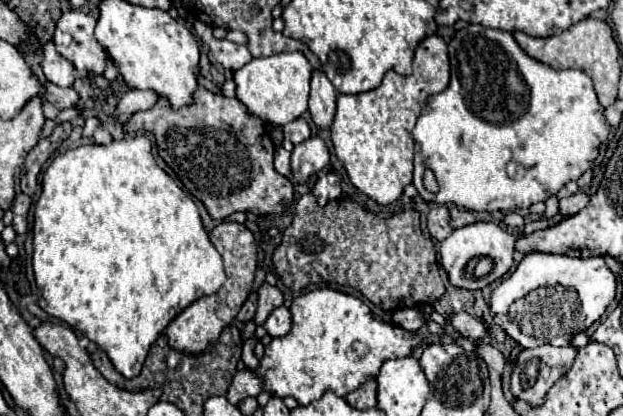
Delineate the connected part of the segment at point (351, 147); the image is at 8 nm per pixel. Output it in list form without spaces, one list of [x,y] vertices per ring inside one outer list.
[[[432,34],[426,36],[414,54],[414,72],[410,76],[400,76],[394,70],[388,70],[382,84],[370,92],[362,94],[340,94],[338,96],[338,110],[332,122],[332,144],[336,158],[342,162],[342,166],[348,170],[350,182],[370,196],[372,200],[380,204],[392,204],[402,196],[404,186],[412,182],[412,158],[414,158],[414,140],[412,140],[412,128],[420,116],[420,110],[424,102],[432,96],[442,92],[448,86],[450,80],[450,64],[448,64],[448,46],[442,40],[442,36]]]

